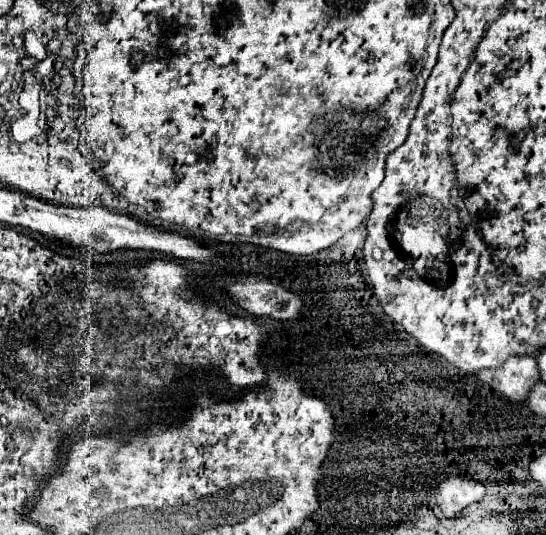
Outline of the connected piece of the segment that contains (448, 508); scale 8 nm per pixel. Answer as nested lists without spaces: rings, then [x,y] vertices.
[[[448,478],[436,486],[436,504],[446,518],[456,518],[466,506],[480,502],[484,498],[486,486],[476,480]]]

